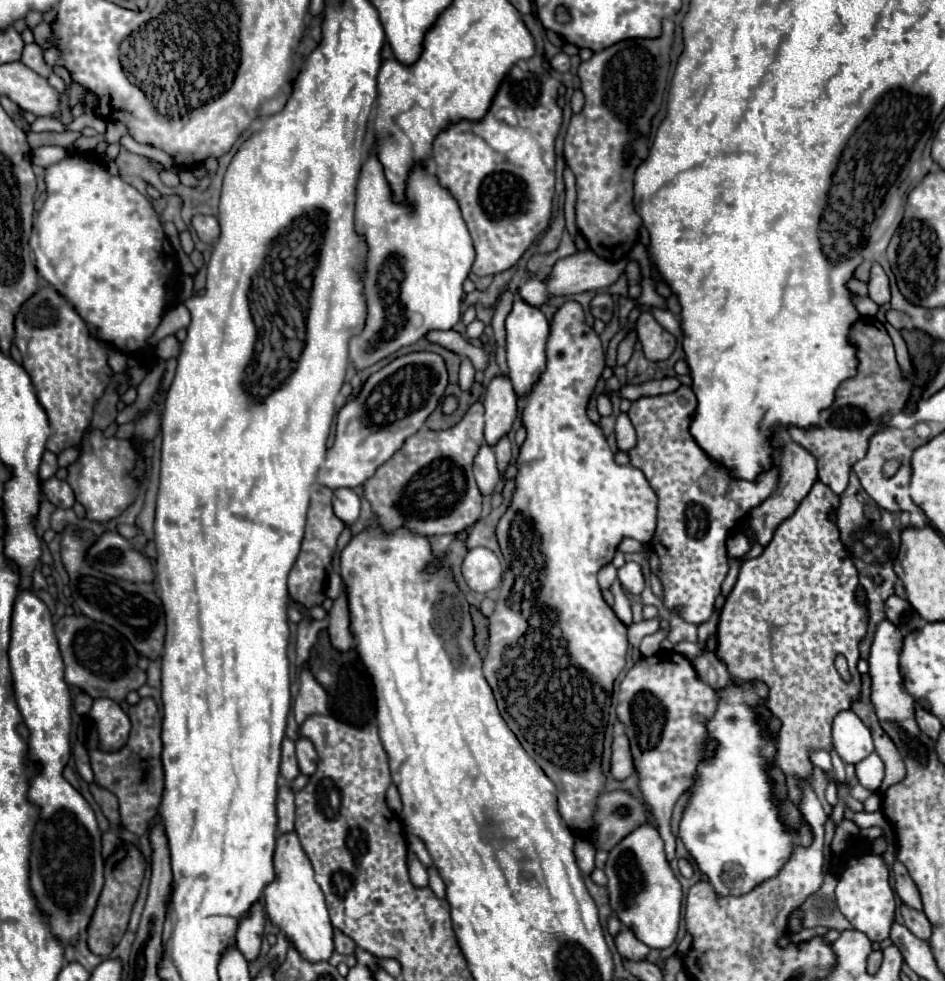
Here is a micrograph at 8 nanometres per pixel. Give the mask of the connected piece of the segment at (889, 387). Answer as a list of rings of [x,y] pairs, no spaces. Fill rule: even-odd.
[[[862,316],[850,330],[850,340],[858,346],[858,374],[844,380],[836,392],[834,404],[822,412],[820,426],[810,430],[788,428],[794,442],[806,448],[818,462],[818,478],[834,494],[842,494],[856,460],[866,456],[870,438],[884,430],[892,416],[904,410],[910,398],[912,378],[904,376],[894,354],[892,338],[876,318]]]

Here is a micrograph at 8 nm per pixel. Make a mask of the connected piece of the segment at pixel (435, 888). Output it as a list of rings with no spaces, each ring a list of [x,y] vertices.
[[[430,866],[430,868],[426,868],[426,872],[428,872],[428,876],[430,876],[430,890],[438,896],[438,898],[446,898],[446,886],[444,886],[444,882],[442,882],[442,878],[440,878],[440,874],[438,874],[438,870],[436,870],[436,866]]]

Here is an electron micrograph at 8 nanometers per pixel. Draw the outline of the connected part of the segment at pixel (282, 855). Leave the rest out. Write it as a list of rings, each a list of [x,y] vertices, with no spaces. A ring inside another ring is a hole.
[[[296,832],[278,836],[274,852],[274,870],[276,870],[274,882],[264,888],[264,904],[270,922],[282,930],[288,942],[300,952],[300,956],[304,956],[304,960],[308,962],[328,960],[334,952],[334,942],[332,942],[334,928],[328,918],[324,894],[314,880],[312,864],[306,858]]]

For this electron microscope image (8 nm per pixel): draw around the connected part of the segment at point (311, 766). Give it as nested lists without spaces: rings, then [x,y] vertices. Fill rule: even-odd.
[[[298,738],[298,740],[296,740],[296,756],[298,756],[300,772],[312,776],[314,770],[316,770],[316,760],[318,760],[318,756],[316,756],[314,744],[312,744],[308,738]]]

